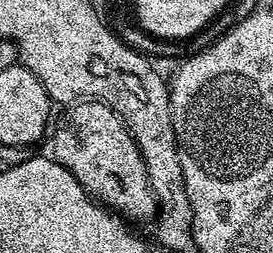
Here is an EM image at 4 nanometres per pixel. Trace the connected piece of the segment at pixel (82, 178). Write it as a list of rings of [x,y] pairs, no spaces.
[[[80,101],[69,106],[63,113],[66,114],[59,119],[58,126],[56,121],[52,136],[49,138],[50,145],[54,148],[53,160],[69,169],[71,175],[80,183],[80,187],[84,187],[86,193],[89,193],[95,202],[105,205],[107,209],[117,213],[127,222],[146,221],[149,217],[151,220],[158,212],[158,200],[150,189],[150,180],[148,171],[144,167],[142,152],[138,150],[134,137],[126,130],[122,118],[102,101]]]

